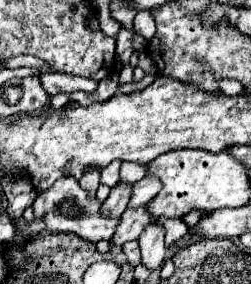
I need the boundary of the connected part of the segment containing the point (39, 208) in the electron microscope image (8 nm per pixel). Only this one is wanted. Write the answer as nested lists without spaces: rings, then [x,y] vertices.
[[[61,177],[49,189],[45,189],[37,195],[33,209],[35,209],[35,217],[39,217],[47,223],[47,229],[51,229],[55,233],[61,233],[61,231],[63,233],[75,233],[81,239],[97,243],[101,239],[111,241],[117,225],[121,223],[121,219],[111,219],[107,215],[101,215],[101,205],[103,203],[97,197],[89,197],[87,191],[79,189],[77,179]]]

